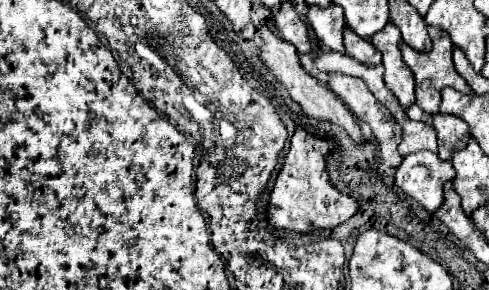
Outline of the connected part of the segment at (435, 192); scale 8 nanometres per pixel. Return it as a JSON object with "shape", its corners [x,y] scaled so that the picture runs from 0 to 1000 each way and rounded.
{"shape":[[[892,524],[834,531],[810,579],[810,641],[838,683],[855,690],[875,731],[888,731],[900,710],[908,690],[904,641],[924,614],[924,559],[900,552]]]}

